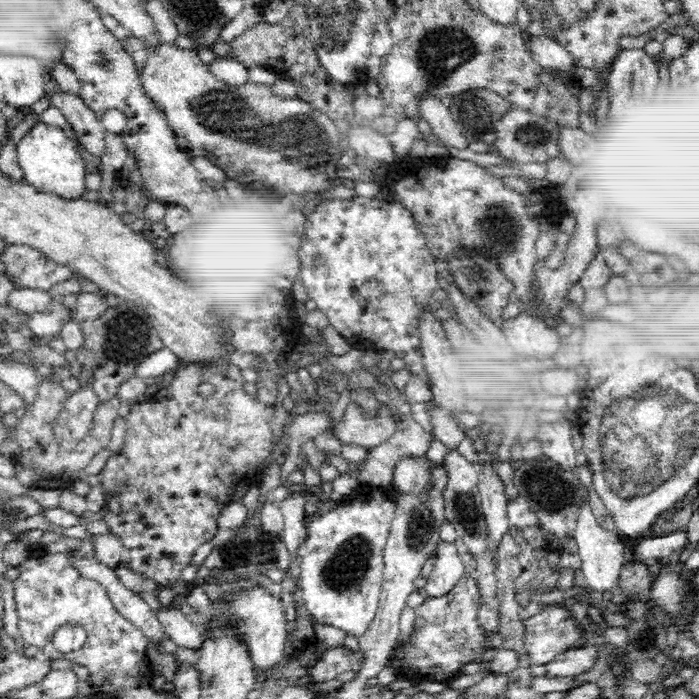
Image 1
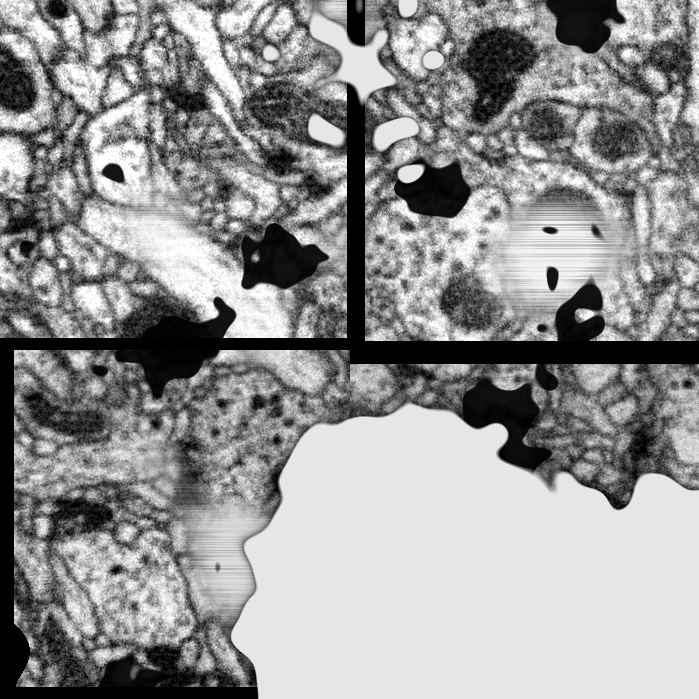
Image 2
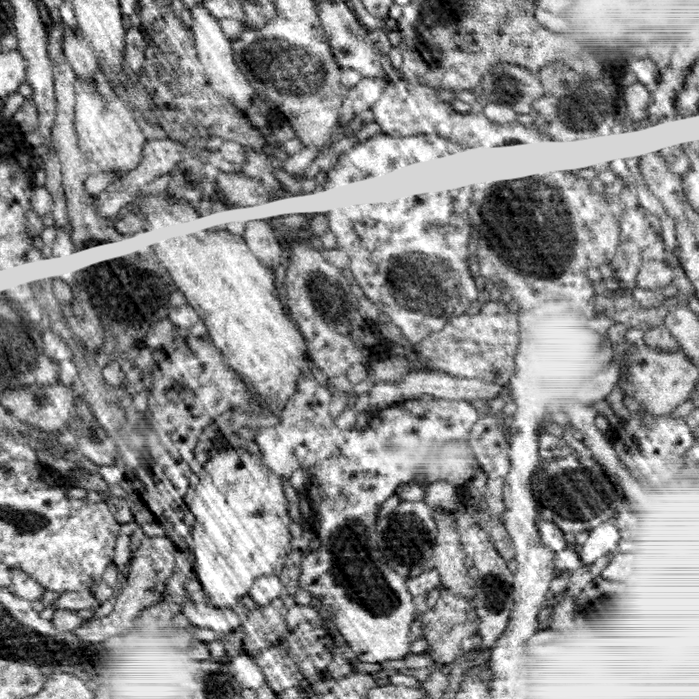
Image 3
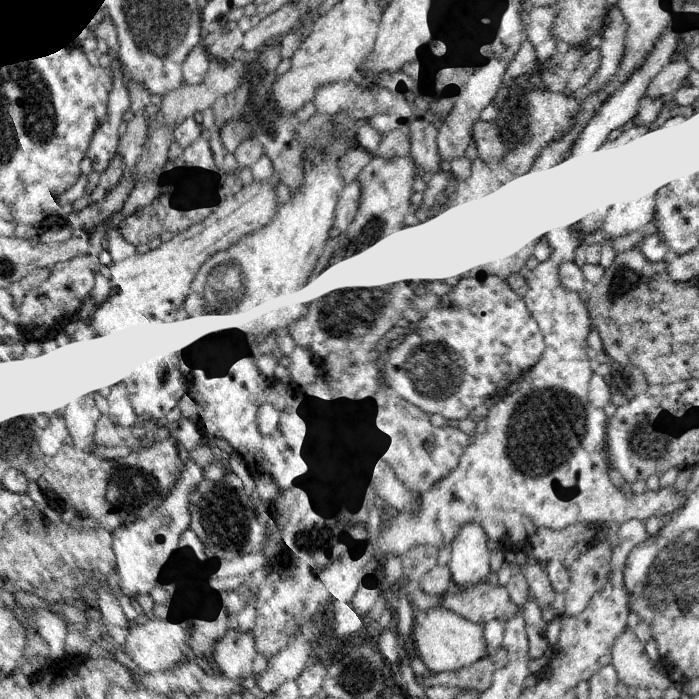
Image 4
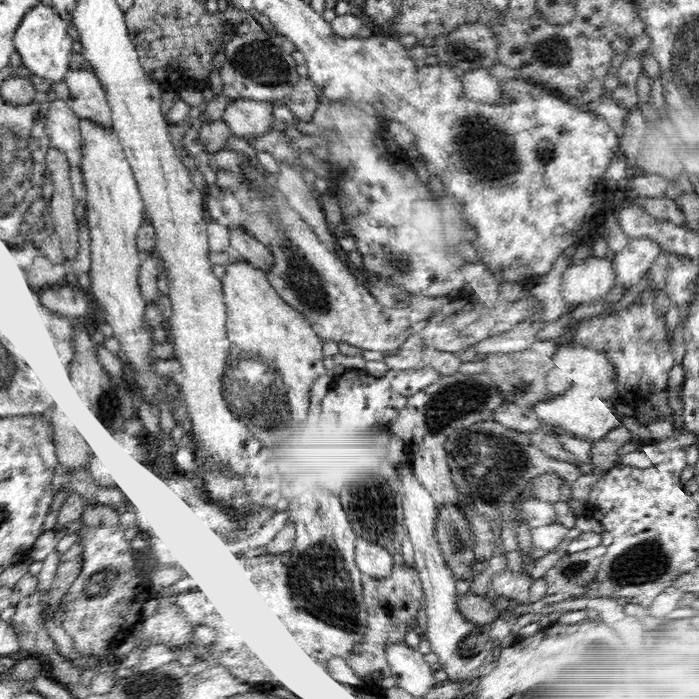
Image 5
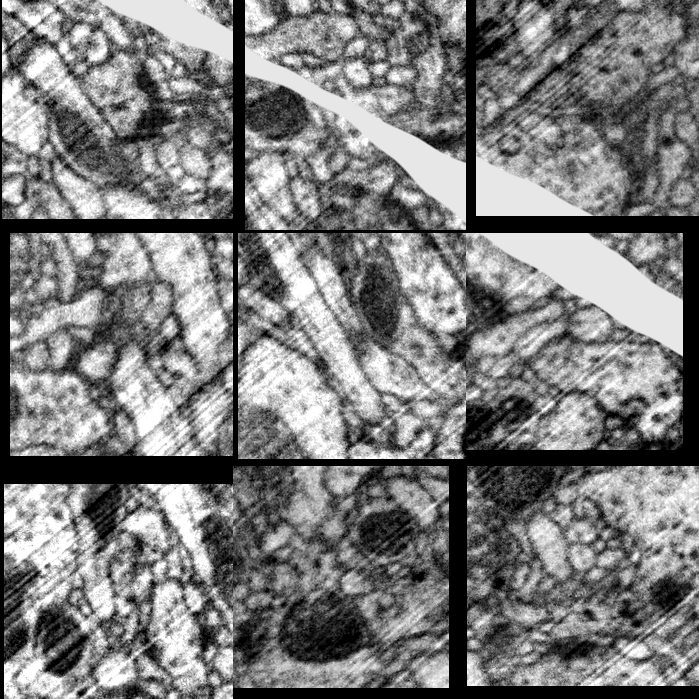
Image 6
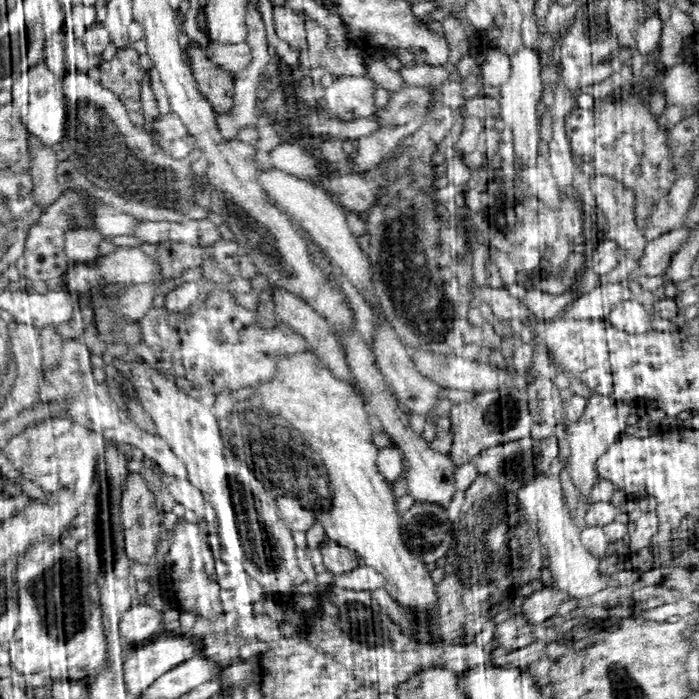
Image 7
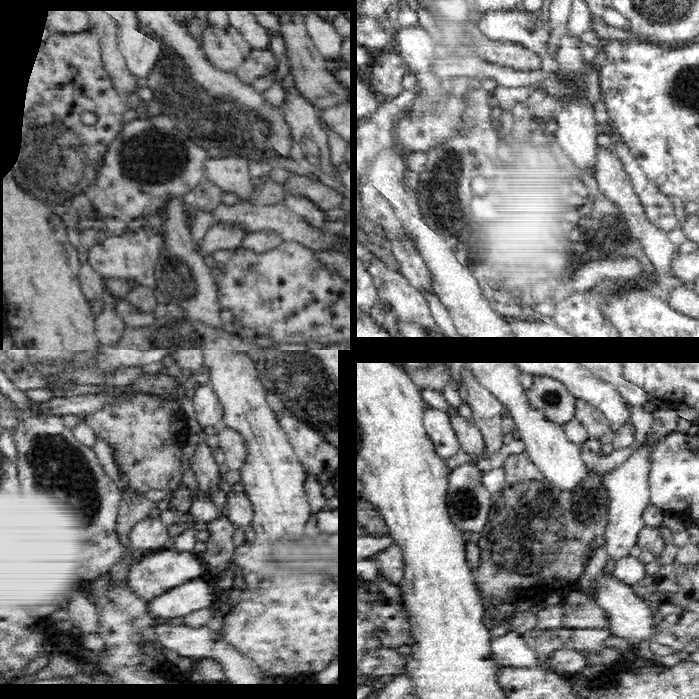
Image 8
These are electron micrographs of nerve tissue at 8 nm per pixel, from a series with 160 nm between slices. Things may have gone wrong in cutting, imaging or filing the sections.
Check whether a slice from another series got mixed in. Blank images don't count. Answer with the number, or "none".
none

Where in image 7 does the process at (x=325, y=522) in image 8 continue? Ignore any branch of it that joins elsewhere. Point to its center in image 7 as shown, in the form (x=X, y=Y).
(x=366, y=579)

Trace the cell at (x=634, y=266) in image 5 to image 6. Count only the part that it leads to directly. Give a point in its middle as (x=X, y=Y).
(x=650, y=244)

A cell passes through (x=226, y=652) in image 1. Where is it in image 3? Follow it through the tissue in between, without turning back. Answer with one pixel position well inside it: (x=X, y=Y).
(x=242, y=529)

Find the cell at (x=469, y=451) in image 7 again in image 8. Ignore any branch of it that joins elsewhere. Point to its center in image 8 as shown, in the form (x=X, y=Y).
(x=548, y=395)

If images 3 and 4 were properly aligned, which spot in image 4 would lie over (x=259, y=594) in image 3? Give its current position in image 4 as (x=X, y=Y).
(x=105, y=419)

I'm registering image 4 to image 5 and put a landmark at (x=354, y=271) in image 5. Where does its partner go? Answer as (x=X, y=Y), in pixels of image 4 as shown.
(x=404, y=340)

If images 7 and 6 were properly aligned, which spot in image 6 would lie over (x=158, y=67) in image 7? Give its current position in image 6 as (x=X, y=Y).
(x=149, y=63)

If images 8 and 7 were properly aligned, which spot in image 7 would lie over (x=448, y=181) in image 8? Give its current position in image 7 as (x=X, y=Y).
(x=411, y=232)

